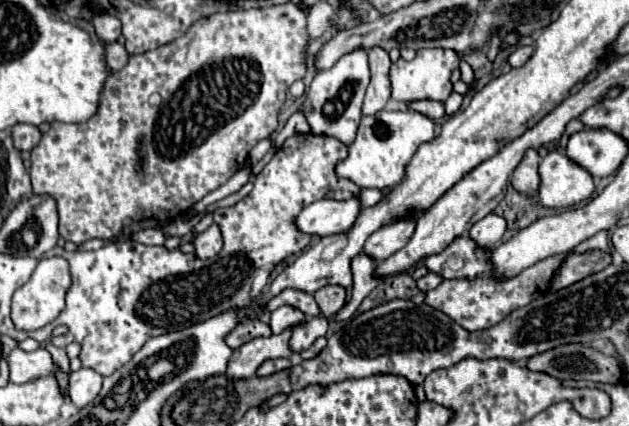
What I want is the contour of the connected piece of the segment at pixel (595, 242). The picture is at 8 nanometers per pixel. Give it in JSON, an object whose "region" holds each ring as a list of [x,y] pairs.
{"region":[[[598,232],[596,236],[592,236],[592,238],[588,238],[586,242],[582,242],[580,246],[576,246],[574,248],[574,252],[586,252],[586,250],[604,250],[604,252],[608,252],[610,248],[608,248],[608,232]]]}

